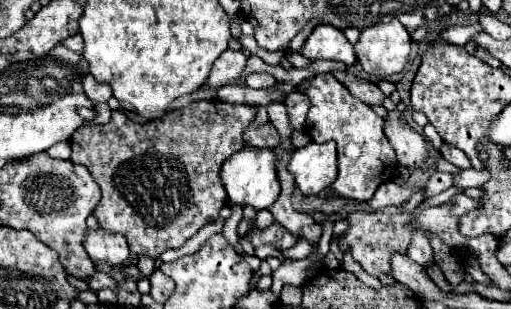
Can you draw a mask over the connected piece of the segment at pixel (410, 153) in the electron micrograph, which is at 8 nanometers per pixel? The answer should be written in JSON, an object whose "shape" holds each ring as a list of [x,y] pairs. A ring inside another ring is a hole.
{"shape":[[[399,103],[395,111],[389,111],[389,115],[385,117],[383,131],[389,143],[393,145],[393,149],[397,151],[399,165],[407,169],[415,169],[415,167],[423,169],[427,161],[427,143],[417,131],[413,131],[407,123],[401,121],[403,109],[405,105]]]}

